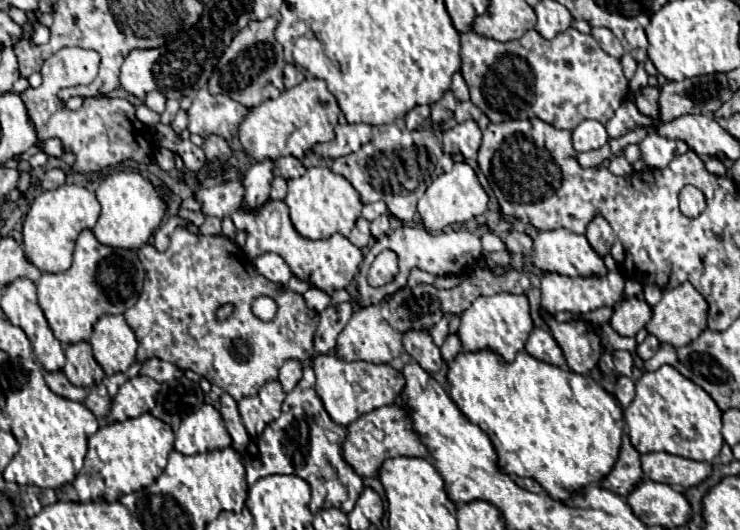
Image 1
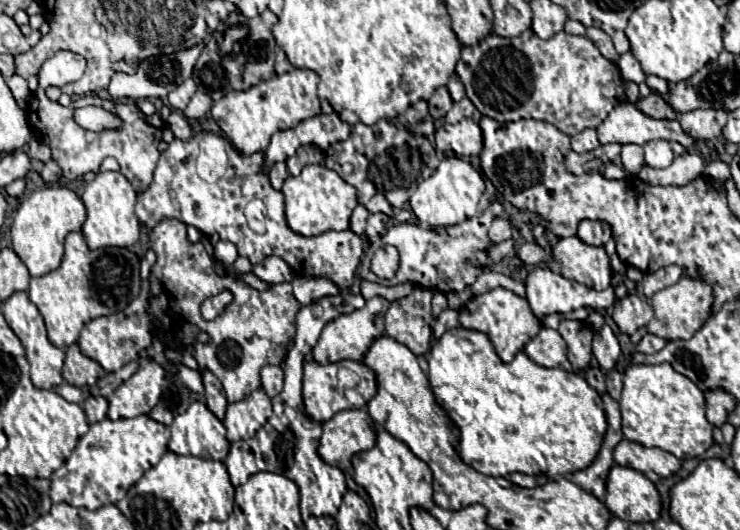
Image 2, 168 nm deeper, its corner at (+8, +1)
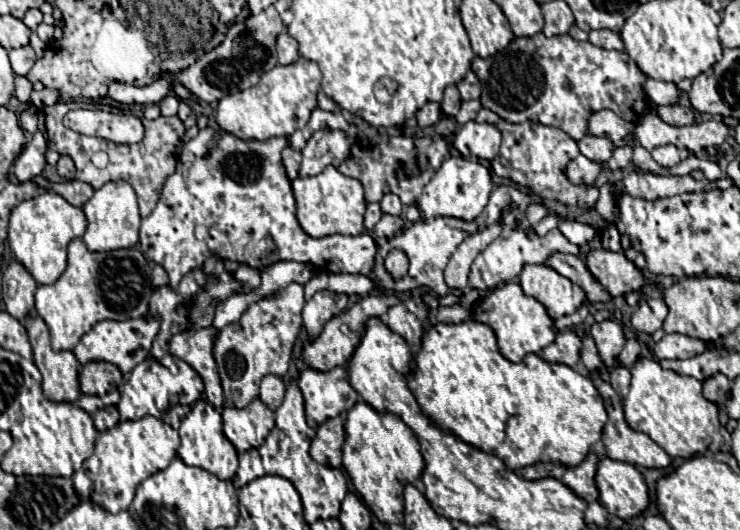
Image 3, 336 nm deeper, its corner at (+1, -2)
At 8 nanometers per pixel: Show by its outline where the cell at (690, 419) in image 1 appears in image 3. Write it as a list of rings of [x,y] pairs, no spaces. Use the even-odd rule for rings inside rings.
[[[639,358],[631,374],[631,390],[623,402],[627,424],[633,430],[649,434],[671,458],[691,458],[699,452],[707,452],[721,424],[717,404],[701,394],[701,382],[673,370],[663,370],[653,358]]]

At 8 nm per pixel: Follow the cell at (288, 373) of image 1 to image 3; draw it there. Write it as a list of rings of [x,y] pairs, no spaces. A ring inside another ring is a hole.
[[[265,376],[261,380],[261,392],[259,392],[259,398],[271,408],[271,410],[277,410],[283,402],[283,396],[285,396],[285,384],[281,378],[277,376]]]

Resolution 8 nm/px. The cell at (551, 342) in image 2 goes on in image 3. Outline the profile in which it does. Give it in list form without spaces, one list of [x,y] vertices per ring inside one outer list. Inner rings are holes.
[[[565,330],[559,332],[557,338],[541,350],[541,358],[549,360],[549,362],[559,362],[559,364],[567,364],[571,368],[575,368],[579,364],[579,354],[581,354],[581,338],[577,332],[573,330]]]

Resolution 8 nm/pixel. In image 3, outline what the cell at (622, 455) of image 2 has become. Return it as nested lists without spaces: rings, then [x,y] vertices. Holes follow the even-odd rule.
[[[603,384],[599,386],[599,392],[605,400],[605,408],[607,408],[607,414],[609,414],[609,422],[605,424],[603,428],[603,444],[605,444],[605,452],[609,458],[613,460],[621,460],[621,462],[629,462],[633,466],[639,466],[639,468],[665,468],[671,464],[671,458],[667,456],[667,452],[657,446],[647,434],[643,432],[637,432],[633,428],[629,428],[629,424],[625,422],[625,416],[623,416],[623,400],[621,396],[611,388],[611,384]]]

